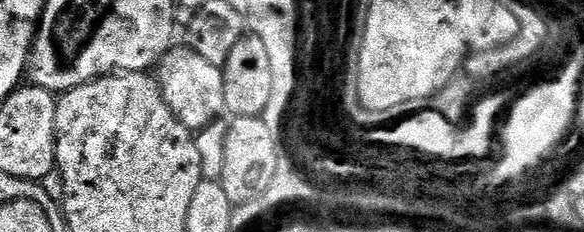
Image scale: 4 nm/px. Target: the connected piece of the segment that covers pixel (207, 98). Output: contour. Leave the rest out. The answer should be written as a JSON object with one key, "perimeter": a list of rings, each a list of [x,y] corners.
{"perimeter":[[[170,48],[165,53],[155,77],[161,83],[163,100],[167,100],[171,112],[188,130],[196,132],[202,130],[207,124],[218,121],[226,113],[222,67],[203,60],[199,52],[188,48],[177,49]]]}

